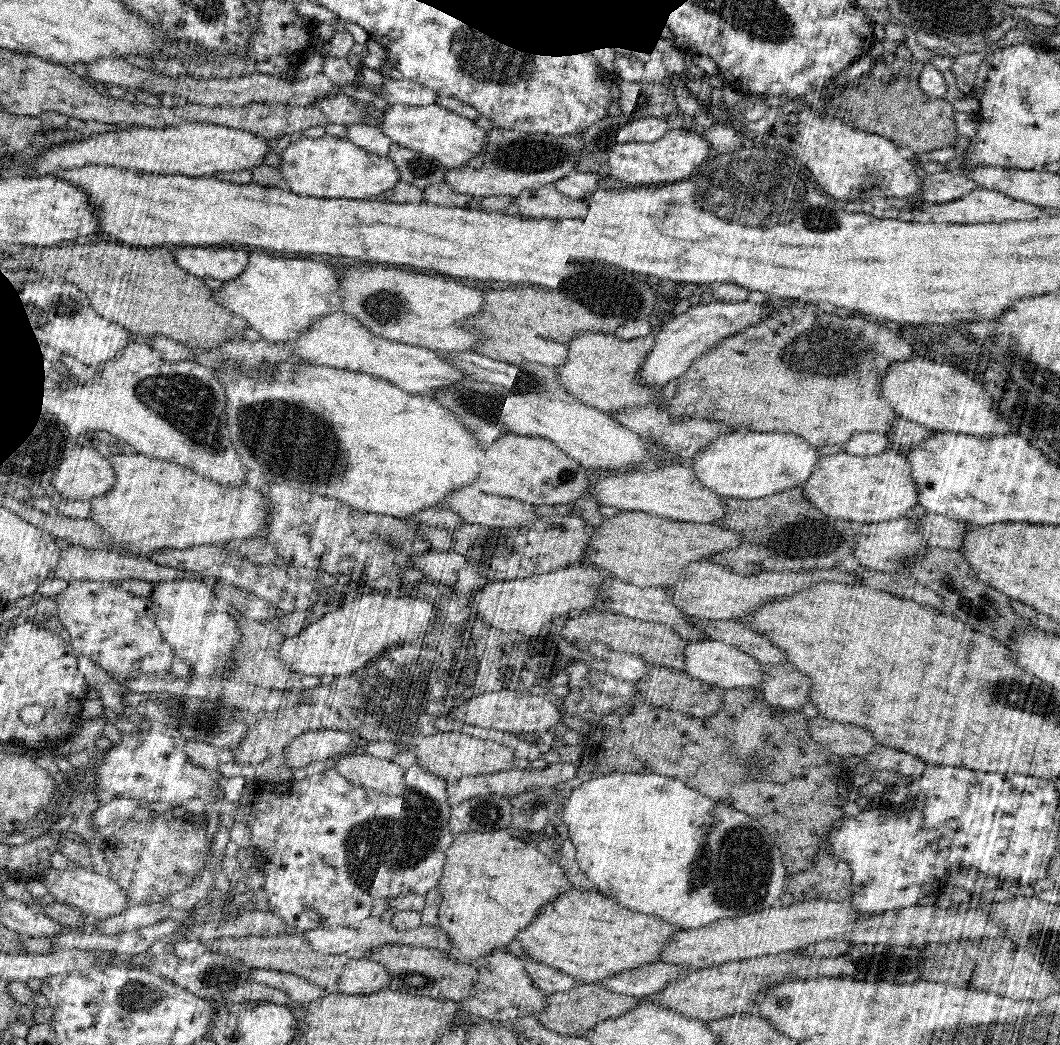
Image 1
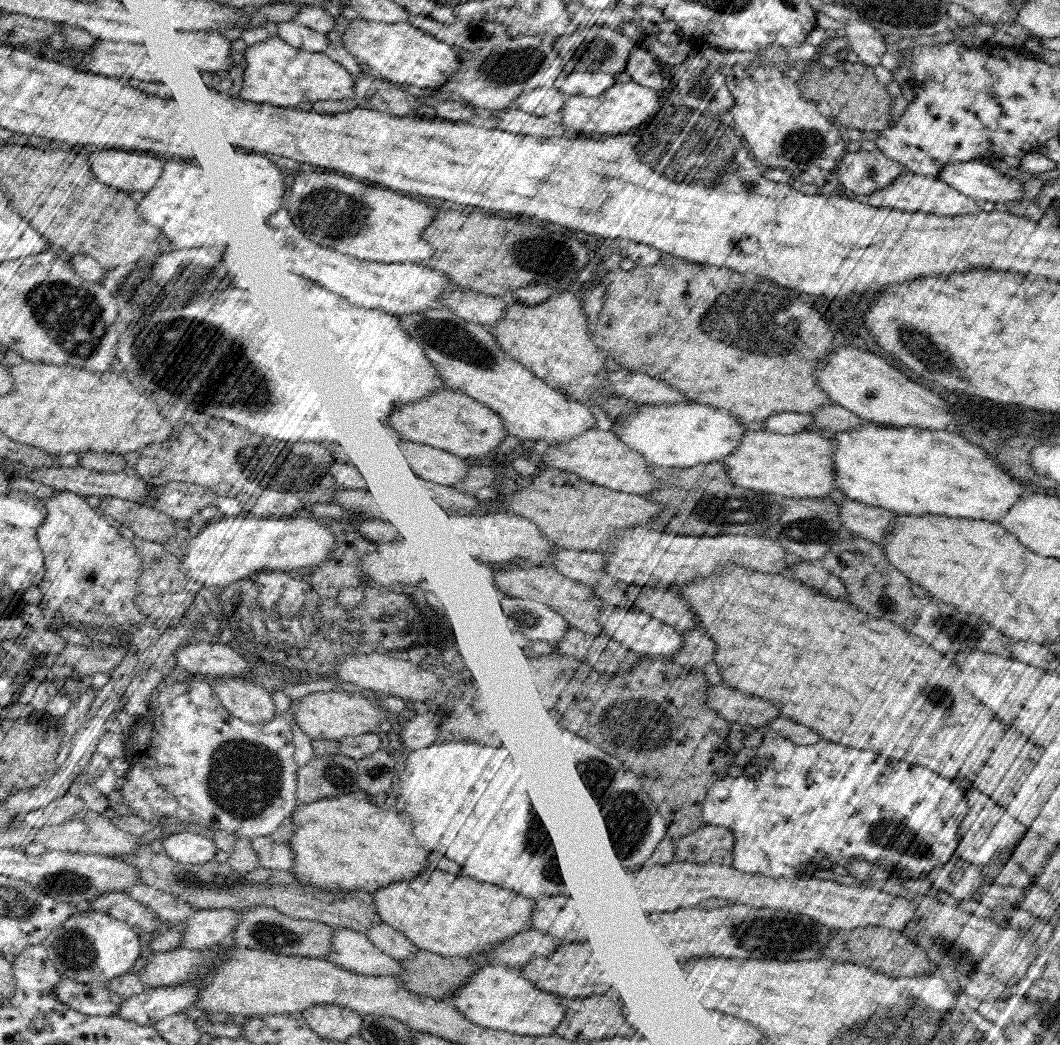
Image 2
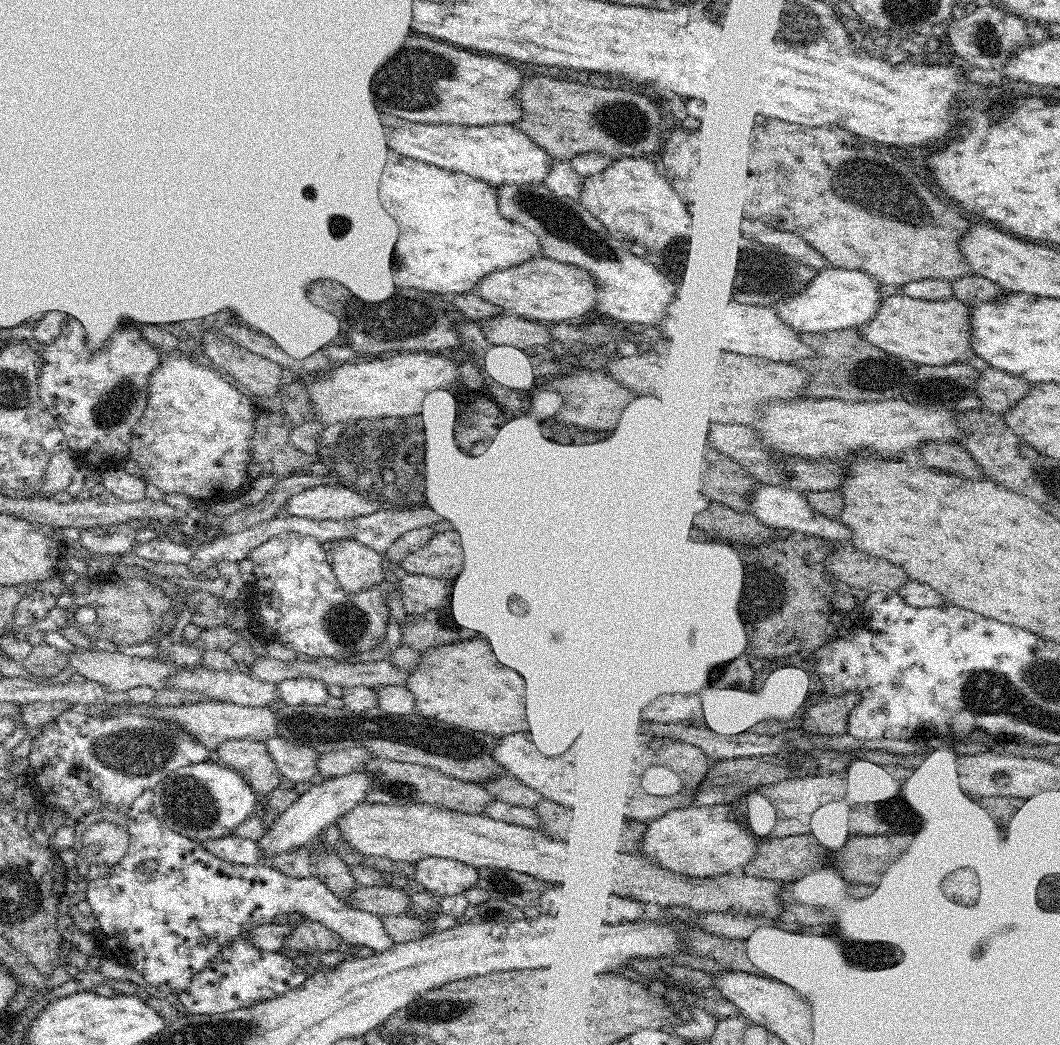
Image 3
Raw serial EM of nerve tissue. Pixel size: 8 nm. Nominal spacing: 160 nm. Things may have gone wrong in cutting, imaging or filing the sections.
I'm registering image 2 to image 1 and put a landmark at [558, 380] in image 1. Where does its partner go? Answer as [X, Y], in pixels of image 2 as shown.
[462, 327]

